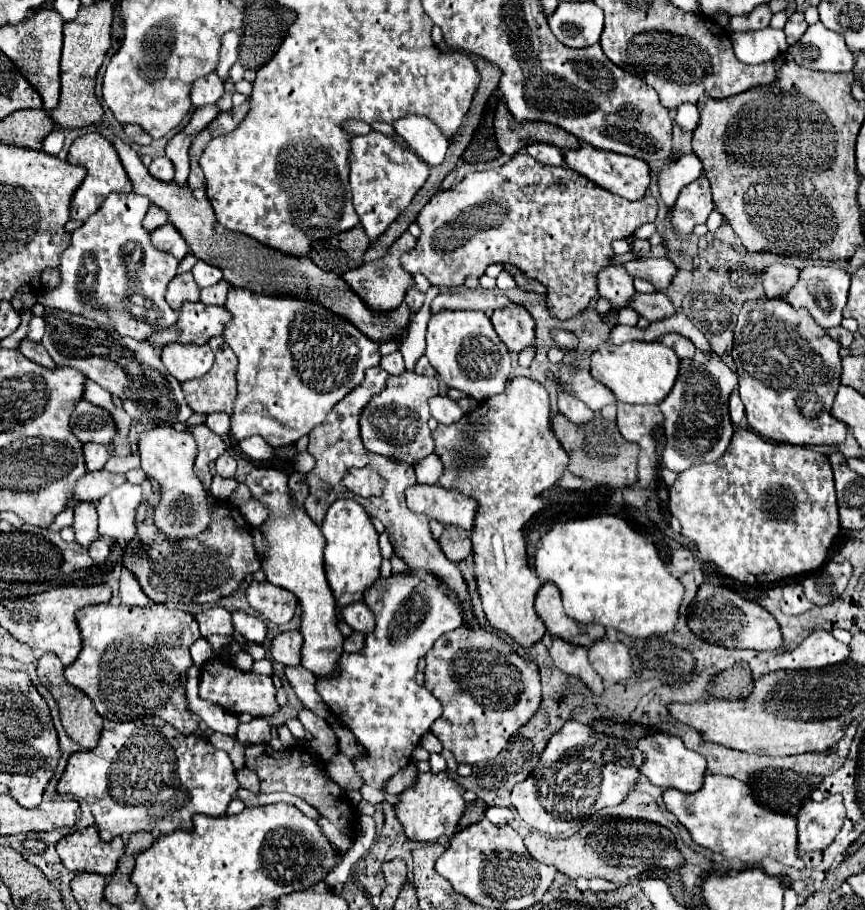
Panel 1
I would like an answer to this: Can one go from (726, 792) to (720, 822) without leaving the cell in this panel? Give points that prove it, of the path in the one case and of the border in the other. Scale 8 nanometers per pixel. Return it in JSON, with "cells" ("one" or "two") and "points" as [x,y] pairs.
{"cells":"one","points":[[725,807]]}

